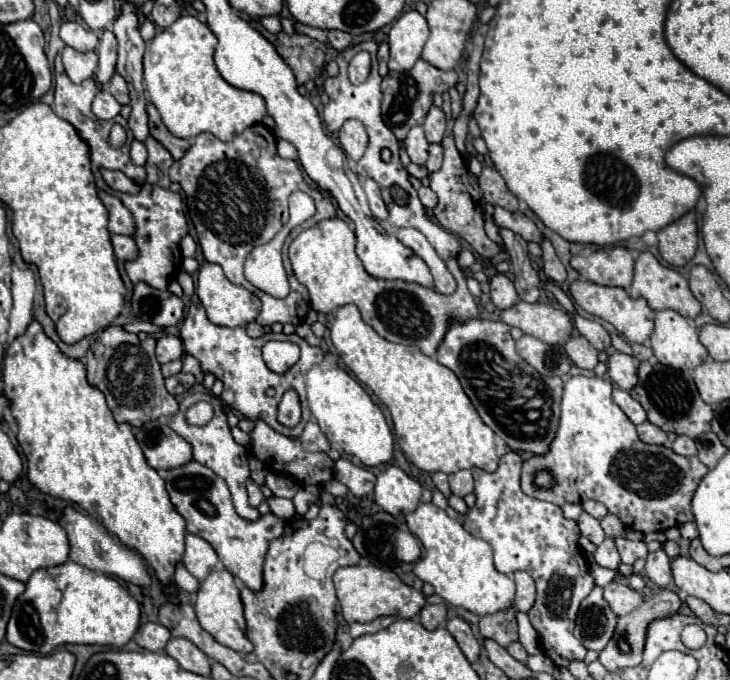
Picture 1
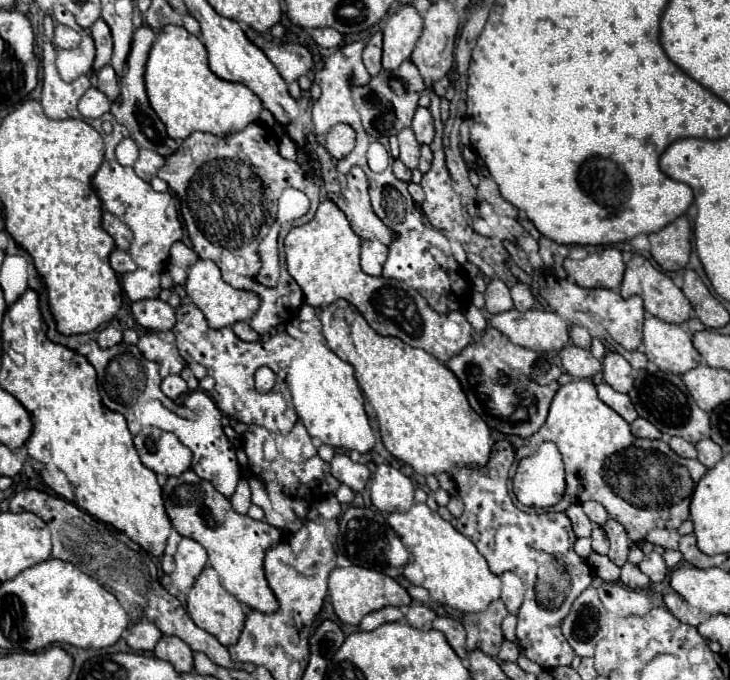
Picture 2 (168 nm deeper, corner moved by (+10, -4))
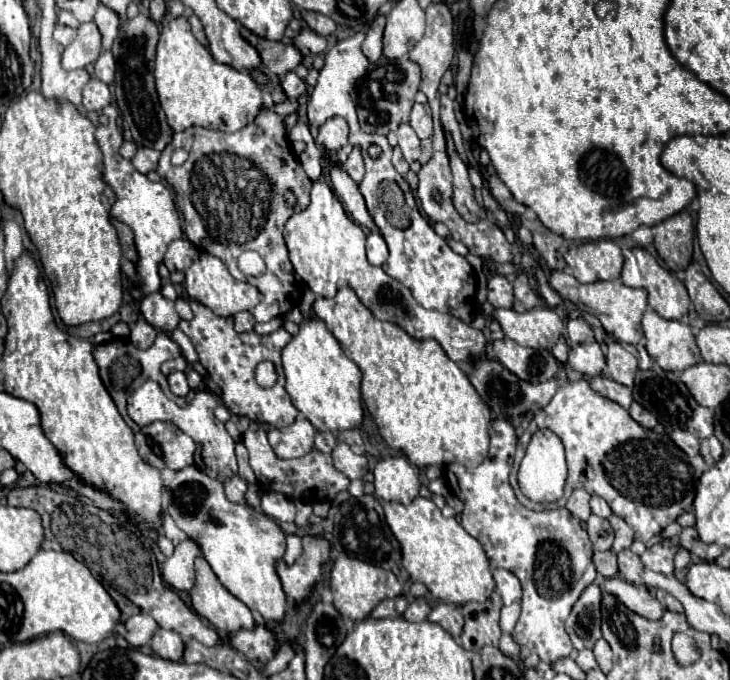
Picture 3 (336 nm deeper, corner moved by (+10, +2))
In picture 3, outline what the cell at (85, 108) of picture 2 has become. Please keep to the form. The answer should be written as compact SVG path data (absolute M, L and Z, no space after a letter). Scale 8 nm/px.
M91 79L85 87L83 87L83 107L87 111L101 111L105 105L109 105L111 95L109 95L109 87L99 81L99 79Z

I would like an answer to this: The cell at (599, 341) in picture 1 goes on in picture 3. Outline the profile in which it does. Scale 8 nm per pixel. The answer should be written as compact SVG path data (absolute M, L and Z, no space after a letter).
M569 319L567 321L567 339L571 343L593 343L593 331L583 319Z

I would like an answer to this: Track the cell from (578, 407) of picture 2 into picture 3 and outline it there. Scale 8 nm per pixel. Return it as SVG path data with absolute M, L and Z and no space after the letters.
M585 379L559 387L551 403L535 413L527 433L519 441L521 451L537 429L553 431L565 445L569 457L567 495L571 489L583 487L591 495L603 497L611 511L635 531L635 539L647 543L681 513L693 509L699 477L707 469L703 457L689 457L671 437L643 429L631 419L627 409L597 395Z

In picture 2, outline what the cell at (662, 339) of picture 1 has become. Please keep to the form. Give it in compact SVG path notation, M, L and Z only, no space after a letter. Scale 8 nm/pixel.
M645 315L643 347L649 361L661 371L683 375L701 363L701 355L681 325L667 323L655 315Z

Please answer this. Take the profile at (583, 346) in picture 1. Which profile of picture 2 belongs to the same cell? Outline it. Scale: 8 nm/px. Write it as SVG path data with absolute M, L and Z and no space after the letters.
M567 345L559 351L561 365L567 373L573 377L591 377L601 371L601 361L595 359L587 349L581 349L577 345Z

